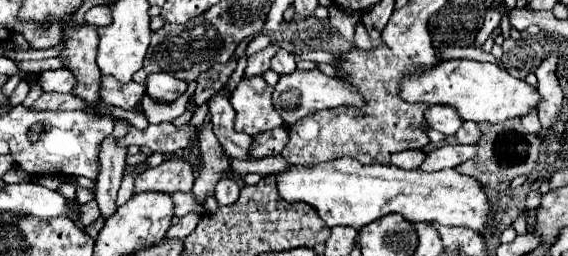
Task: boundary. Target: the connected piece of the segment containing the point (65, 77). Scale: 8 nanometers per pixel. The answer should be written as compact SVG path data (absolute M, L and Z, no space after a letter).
M66 67L56 71L44 71L40 73L40 85L44 91L70 93L70 89L74 89L74 73L70 73L70 69Z

